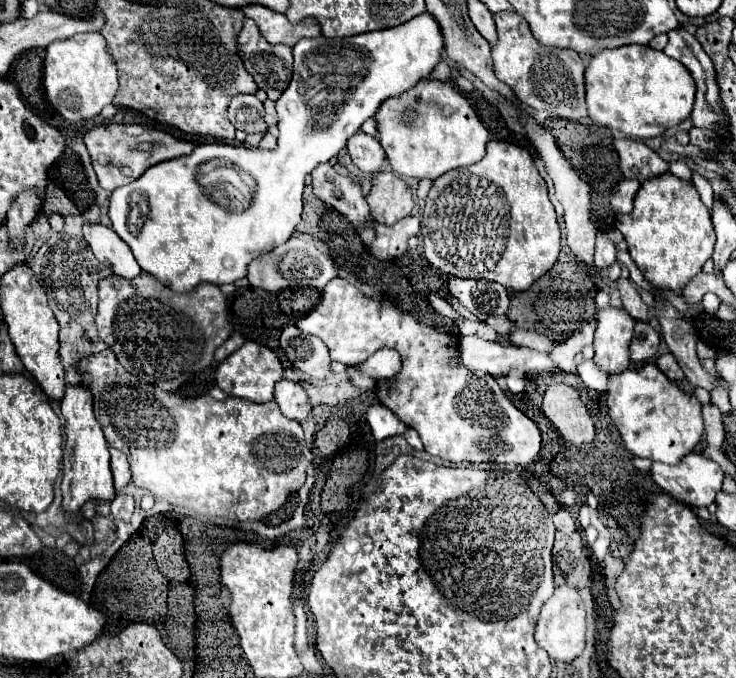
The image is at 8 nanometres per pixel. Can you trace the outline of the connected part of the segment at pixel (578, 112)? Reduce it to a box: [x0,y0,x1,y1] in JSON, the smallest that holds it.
[492,12,588,120]

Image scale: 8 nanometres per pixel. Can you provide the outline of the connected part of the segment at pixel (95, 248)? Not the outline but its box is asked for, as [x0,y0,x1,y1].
[82,224,140,278]

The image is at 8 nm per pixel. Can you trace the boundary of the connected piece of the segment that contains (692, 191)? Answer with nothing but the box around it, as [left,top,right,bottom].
[616,174,714,292]

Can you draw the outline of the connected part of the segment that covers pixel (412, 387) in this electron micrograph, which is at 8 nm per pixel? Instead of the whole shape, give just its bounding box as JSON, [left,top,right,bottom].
[296,278,542,466]

